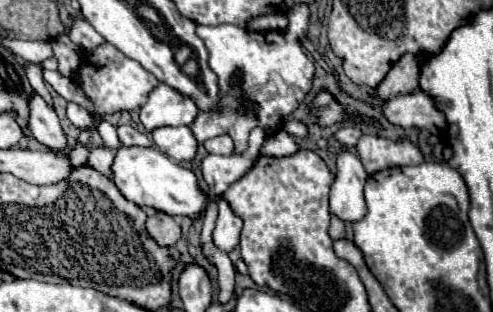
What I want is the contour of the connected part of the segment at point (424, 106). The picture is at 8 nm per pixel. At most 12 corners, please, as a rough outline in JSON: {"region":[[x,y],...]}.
{"region":[[415,91],[383,103],[383,115],[399,127],[415,127],[415,121],[439,121],[429,95]]}

